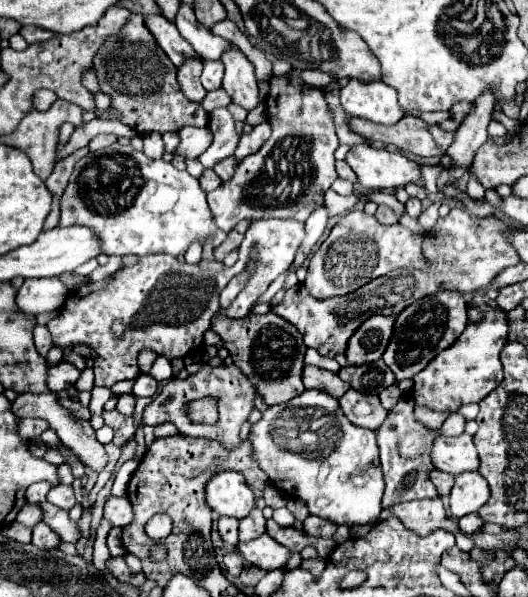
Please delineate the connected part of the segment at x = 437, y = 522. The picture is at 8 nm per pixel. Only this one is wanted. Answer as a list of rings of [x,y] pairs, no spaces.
[[[440,496],[430,498],[430,500],[418,500],[418,502],[396,504],[396,506],[388,508],[388,510],[382,510],[380,516],[378,516],[378,520],[374,520],[372,524],[366,524],[366,526],[352,526],[352,528],[350,528],[350,534],[352,534],[354,538],[360,538],[360,536],[364,536],[366,532],[370,532],[376,522],[388,520],[390,516],[400,518],[402,524],[404,524],[408,530],[416,532],[418,536],[428,536],[428,534],[434,532],[434,530],[448,530],[448,532],[452,532],[452,534],[456,536],[456,546],[458,546],[462,552],[470,552],[470,550],[474,548],[474,542],[472,542],[466,534],[462,534],[462,532],[458,530],[458,524],[456,524],[454,520],[450,520],[450,518],[446,516]]]

